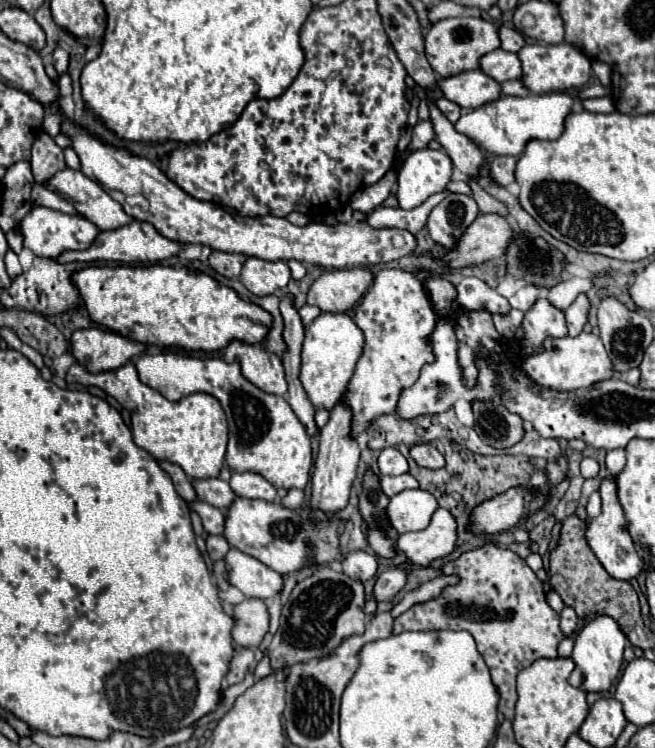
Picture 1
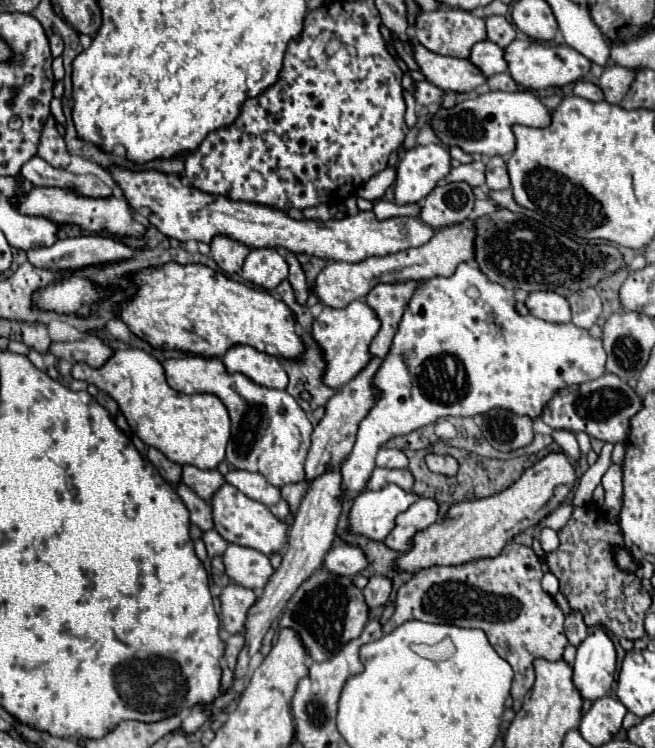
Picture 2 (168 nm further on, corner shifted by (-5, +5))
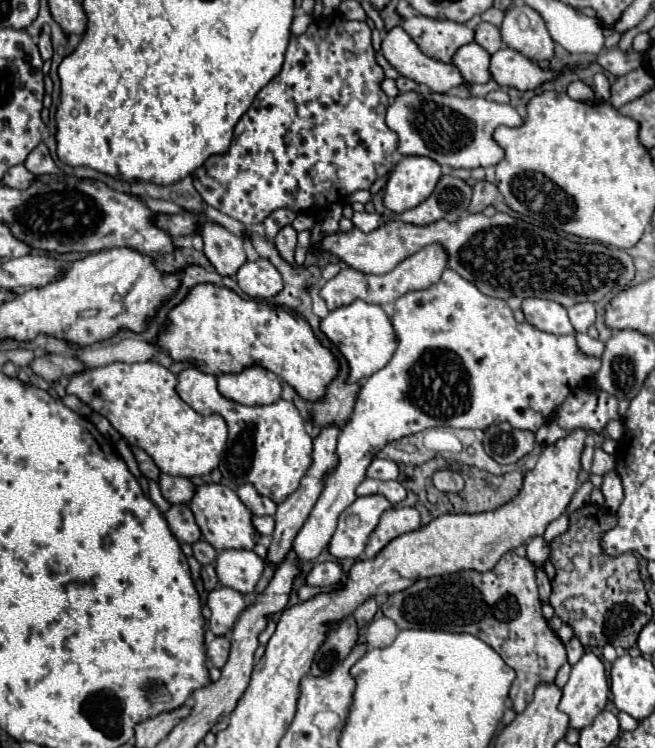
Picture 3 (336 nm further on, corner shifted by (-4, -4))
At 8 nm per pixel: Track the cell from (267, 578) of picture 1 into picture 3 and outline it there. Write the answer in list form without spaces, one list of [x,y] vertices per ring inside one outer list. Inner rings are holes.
[[[226,549],[216,557],[218,581],[244,595],[254,591],[262,571],[264,561],[250,549]]]

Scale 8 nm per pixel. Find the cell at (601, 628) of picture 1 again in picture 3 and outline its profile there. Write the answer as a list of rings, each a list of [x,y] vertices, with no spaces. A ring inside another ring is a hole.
[[[594,653],[584,657],[572,667],[568,683],[562,687],[560,711],[568,713],[572,729],[588,727],[594,717],[606,707],[608,679],[602,661]]]

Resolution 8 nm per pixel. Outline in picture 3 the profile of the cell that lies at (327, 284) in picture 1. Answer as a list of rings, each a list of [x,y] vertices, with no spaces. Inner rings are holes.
[[[428,245],[422,251],[406,257],[402,263],[398,263],[390,273],[384,275],[368,275],[362,271],[356,271],[352,267],[342,267],[342,271],[324,283],[324,287],[320,289],[320,297],[326,301],[328,309],[336,309],[342,305],[348,305],[356,299],[362,299],[366,303],[378,303],[378,305],[386,305],[386,303],[394,303],[398,297],[402,297],[404,293],[410,291],[418,291],[418,289],[426,289],[434,283],[438,283],[442,271],[446,269],[448,263],[448,255],[440,245]]]

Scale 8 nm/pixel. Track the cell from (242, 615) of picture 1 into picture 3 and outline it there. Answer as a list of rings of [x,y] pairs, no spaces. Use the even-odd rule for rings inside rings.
[[[216,587],[208,593],[206,605],[210,607],[212,615],[208,619],[208,629],[214,635],[224,635],[232,629],[236,617],[246,609],[244,595],[230,589],[230,587]]]

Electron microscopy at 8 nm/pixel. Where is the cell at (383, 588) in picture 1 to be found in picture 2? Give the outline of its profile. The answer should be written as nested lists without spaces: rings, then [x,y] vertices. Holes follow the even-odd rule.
[[[373,576],[369,578],[369,584],[365,586],[365,602],[369,608],[379,608],[389,600],[389,594],[393,590],[393,582],[387,576]]]

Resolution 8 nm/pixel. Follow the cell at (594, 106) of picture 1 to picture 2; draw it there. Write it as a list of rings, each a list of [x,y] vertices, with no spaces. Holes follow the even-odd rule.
[[[577,82],[575,88],[573,88],[573,94],[581,96],[581,98],[587,98],[591,102],[601,102],[603,100],[601,88],[595,86],[595,84],[591,84],[591,82]]]

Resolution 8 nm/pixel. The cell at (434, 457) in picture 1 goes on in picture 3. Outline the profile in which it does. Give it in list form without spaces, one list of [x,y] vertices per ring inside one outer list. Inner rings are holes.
[[[436,471],[434,473],[434,487],[444,491],[444,493],[458,493],[464,489],[464,479],[456,471]]]

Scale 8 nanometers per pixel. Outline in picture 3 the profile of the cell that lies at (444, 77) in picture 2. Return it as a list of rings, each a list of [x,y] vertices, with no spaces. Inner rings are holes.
[[[400,25],[384,35],[380,51],[400,75],[424,83],[436,93],[446,93],[464,81],[454,65],[424,55]]]

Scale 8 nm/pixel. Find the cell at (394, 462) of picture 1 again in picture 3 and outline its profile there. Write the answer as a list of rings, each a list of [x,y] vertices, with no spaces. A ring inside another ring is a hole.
[[[374,457],[372,463],[366,469],[366,477],[370,477],[370,479],[382,479],[382,481],[384,479],[398,479],[398,465],[394,461]]]

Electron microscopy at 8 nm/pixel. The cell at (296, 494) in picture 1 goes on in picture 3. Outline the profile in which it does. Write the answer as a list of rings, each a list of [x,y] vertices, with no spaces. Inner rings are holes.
[[[254,517],[252,523],[254,523],[254,529],[258,535],[266,537],[266,535],[272,535],[272,531],[274,531],[274,519],[272,517]]]

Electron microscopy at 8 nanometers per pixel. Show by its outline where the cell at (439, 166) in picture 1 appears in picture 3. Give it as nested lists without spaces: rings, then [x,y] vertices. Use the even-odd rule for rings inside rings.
[[[402,157],[384,187],[384,207],[392,213],[416,207],[434,191],[442,169],[428,157]]]

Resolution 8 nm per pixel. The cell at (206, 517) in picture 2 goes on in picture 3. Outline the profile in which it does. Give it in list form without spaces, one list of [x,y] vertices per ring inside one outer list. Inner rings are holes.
[[[172,505],[166,513],[164,513],[168,525],[170,525],[170,531],[172,535],[180,541],[180,543],[194,543],[198,541],[202,535],[200,535],[200,529],[194,521],[194,515],[190,511],[188,505]]]

